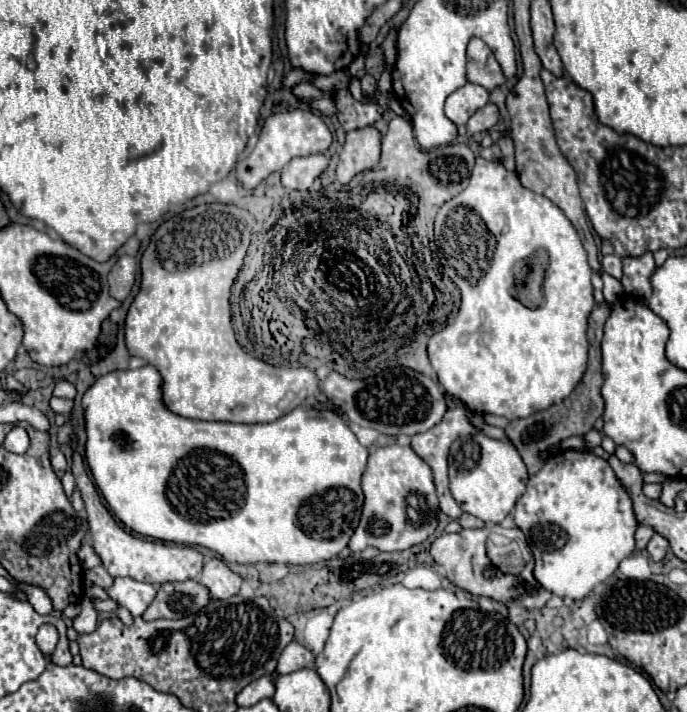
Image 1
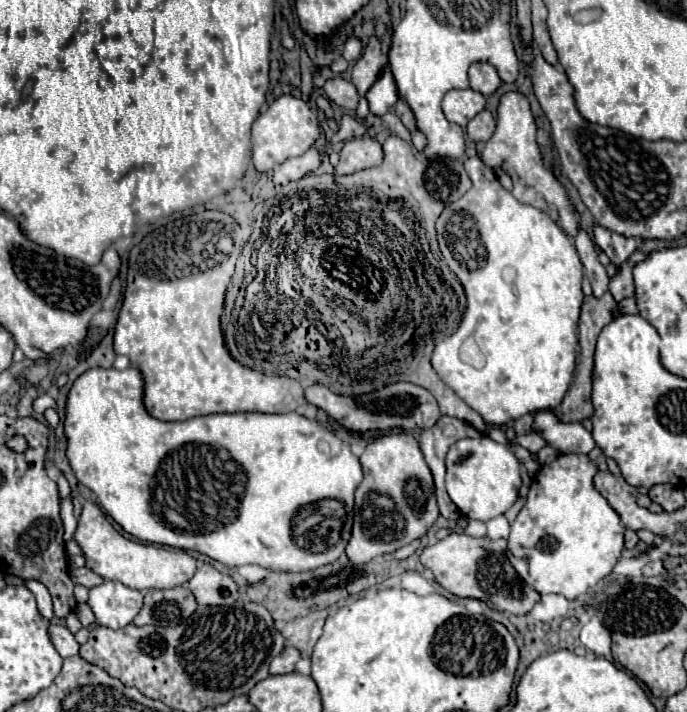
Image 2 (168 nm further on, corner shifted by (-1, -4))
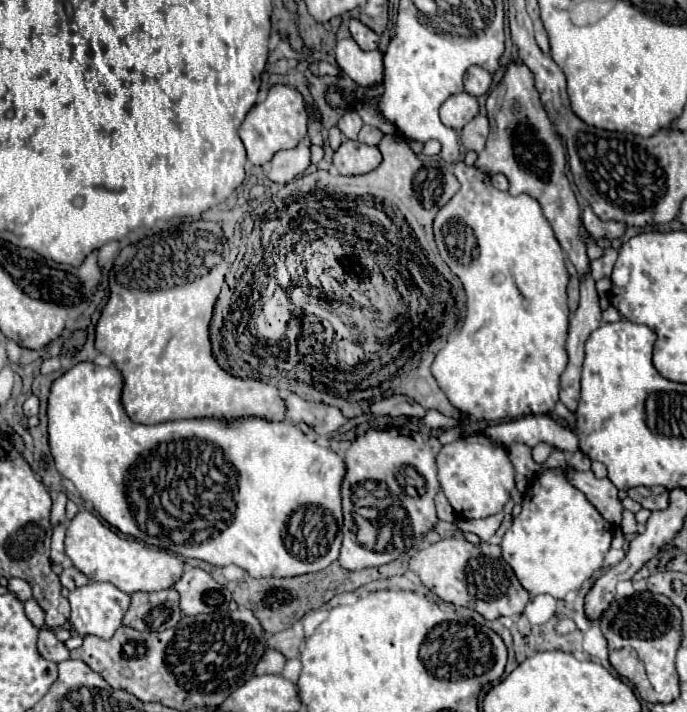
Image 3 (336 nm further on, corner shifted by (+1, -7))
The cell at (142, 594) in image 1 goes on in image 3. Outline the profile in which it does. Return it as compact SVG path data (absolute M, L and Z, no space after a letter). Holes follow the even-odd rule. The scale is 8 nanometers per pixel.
M87 583L83 587L77 587L67 595L67 601L71 605L71 629L81 637L95 635L101 639L113 637L115 629L121 627L121 619L129 607L129 595L111 583Z

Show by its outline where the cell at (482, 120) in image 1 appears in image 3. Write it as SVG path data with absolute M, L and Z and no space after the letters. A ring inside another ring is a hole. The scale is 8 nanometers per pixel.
M477 115L473 117L473 121L469 121L463 129L461 129L461 143L465 149L469 151L483 151L485 141L489 135L489 123L485 115Z

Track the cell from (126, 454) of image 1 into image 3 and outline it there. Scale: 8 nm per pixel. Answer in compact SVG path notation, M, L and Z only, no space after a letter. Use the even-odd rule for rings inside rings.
M89 361L77 363L69 371L65 371L59 379L53 381L47 399L47 439L51 447L51 455L55 459L57 471L71 479L77 491L85 501L93 503L93 509L121 533L145 541L147 545L167 549L175 555L203 559L215 567L237 565L247 571L251 577L295 577L303 573L313 573L329 567L339 557L341 547L341 527L343 527L343 513L341 513L341 479L345 475L343 459L331 451L329 447L321 447L309 441L299 427L279 421L269 423L265 419L237 419L237 421L223 421L223 419L185 419L185 421L169 421L157 425L139 425L133 423L123 405L121 405L121 387L123 379L121 373L111 367L99 367Z

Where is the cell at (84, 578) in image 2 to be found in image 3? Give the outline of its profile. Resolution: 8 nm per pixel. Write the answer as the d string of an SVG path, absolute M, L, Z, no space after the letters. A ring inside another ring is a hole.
M65 565L65 567L63 567L63 573L59 575L59 579L61 579L61 585L67 587L67 589L83 587L83 585L89 583L89 579L87 579L83 573L79 573L73 565Z

